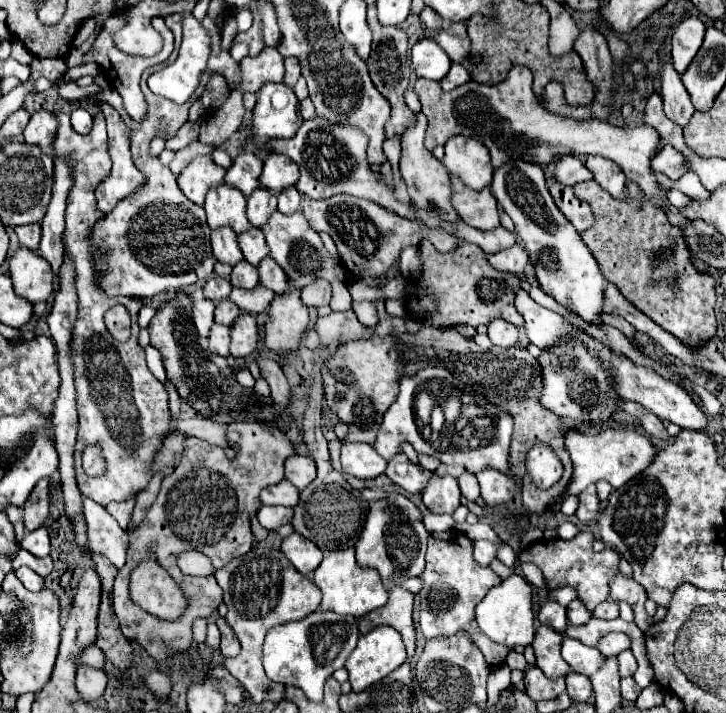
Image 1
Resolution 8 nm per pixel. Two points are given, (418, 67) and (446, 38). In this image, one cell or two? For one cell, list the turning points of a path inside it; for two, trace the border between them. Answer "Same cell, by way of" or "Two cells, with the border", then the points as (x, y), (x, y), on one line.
Two cells, with the border (429, 37), (437, 42), (437, 45), (447, 53), (452, 62)

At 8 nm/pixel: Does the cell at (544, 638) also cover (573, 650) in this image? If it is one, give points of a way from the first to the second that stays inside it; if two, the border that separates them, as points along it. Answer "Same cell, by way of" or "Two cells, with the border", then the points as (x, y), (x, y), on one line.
Two cells, with the border (564, 636), (561, 647), (561, 653), (563, 659), (567, 661), (567, 663), (571, 666), (572, 670)

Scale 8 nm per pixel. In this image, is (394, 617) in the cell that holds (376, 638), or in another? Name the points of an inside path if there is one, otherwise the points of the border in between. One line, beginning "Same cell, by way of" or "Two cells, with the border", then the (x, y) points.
Two cells, with the border (360, 634), (367, 634), (371, 629), (385, 625), (396, 629), (396, 632), (399, 632), (402, 637), (409, 659)

